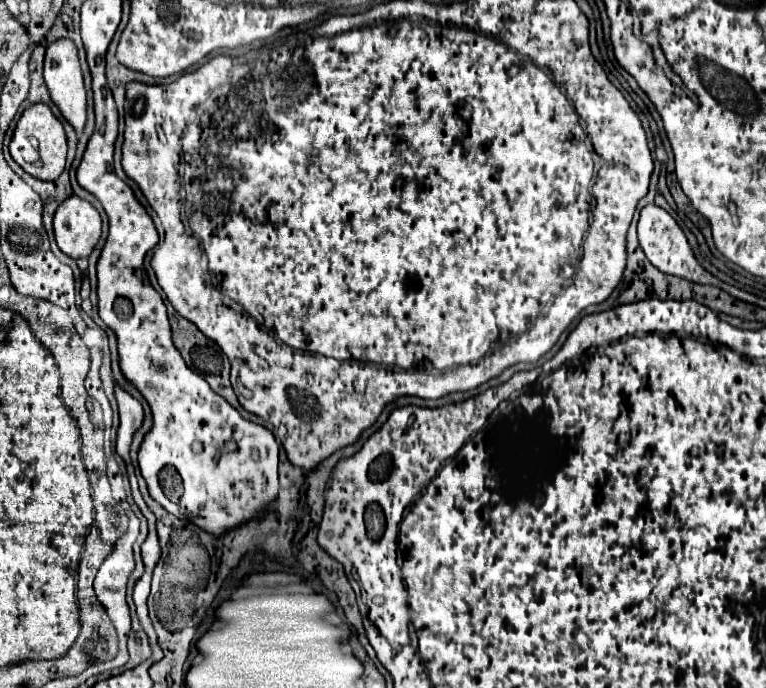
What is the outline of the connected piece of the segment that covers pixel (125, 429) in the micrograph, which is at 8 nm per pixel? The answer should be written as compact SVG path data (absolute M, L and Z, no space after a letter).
M115 384L115 398L119 404L119 430L117 442L131 442L133 432L143 424L143 408L137 398L125 392L119 384Z

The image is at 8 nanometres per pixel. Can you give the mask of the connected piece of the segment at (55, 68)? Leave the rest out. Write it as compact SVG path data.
M55 40L55 44L47 46L45 54L45 84L51 92L53 102L59 106L61 114L73 124L77 134L83 132L85 126L85 86L83 86L83 74L79 66L79 56L77 56L77 46L73 40Z

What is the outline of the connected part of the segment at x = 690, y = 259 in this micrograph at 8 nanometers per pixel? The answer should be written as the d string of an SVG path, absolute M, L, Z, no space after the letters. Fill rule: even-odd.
M647 204L643 210L641 210L641 216L639 216L639 224L637 224L637 232L639 232L639 244L647 256L647 260L659 268L661 272L667 272L667 274L673 274L673 276L679 276L679 278L685 278L685 280L691 280L691 282L697 282L697 284L713 284L717 288L723 288L725 292L729 292L731 296L739 298L739 290L721 282L719 278L715 278L713 274L709 274L695 258L683 230L679 228L679 224L673 220L673 216L659 208L657 204Z

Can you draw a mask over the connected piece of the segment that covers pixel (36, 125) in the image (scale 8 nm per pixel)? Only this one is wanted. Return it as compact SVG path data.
M31 104L29 108L23 110L9 144L9 152L13 160L27 174L39 180L57 180L61 176L67 160L67 136L65 136L63 124L47 104Z

